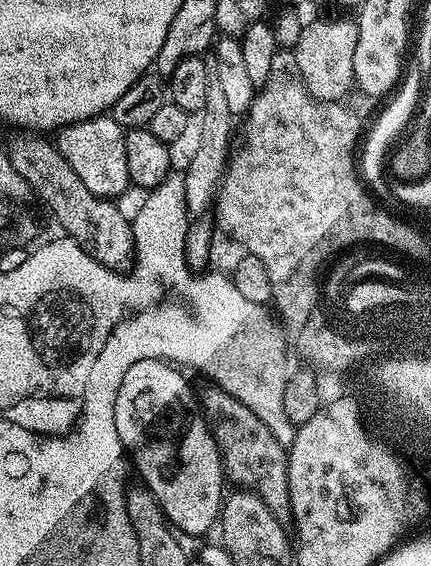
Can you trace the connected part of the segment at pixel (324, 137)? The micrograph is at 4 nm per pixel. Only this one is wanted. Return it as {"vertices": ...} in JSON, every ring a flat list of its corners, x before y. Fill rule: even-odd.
{"vertices":[[277,50,274,61,270,65,270,74,268,75,267,81,255,92,255,98,252,100,252,104,246,112,248,124,244,127,244,144,237,151,235,148,234,154,227,162,227,168,223,173,222,182,218,187,218,196,214,201,214,209,216,205,214,220,219,234,221,236,222,234,229,235,234,242,241,243,245,247,243,250,247,254,258,257,266,265,266,270,270,273,271,288,273,289,271,302,273,304,276,303,276,307,274,306,275,314,278,316,281,324,292,333,301,331,303,325,313,318,314,313,312,313,312,310,318,305,318,297,315,294,315,268,316,263,320,265,320,259,325,259,327,256,326,249,338,247,344,251,351,246,356,238,376,238,382,239,387,243,400,243,400,227,396,227,396,223,392,223,393,212,384,207,379,210,376,207,372,207,369,202,370,199,365,199,363,192,360,191,360,188,356,187,351,168,351,148,353,145,351,138,356,134,355,128,343,124,339,124,335,128,333,125,324,123,324,119,328,119,328,115,324,117,324,111,328,111,328,109,330,109,330,101,315,99,306,89,306,85,300,76,300,70,298,69,295,50]]}

